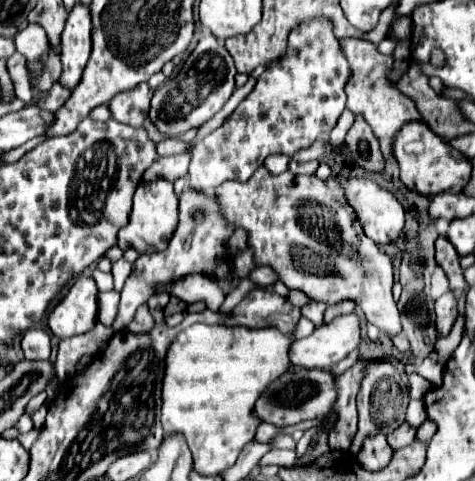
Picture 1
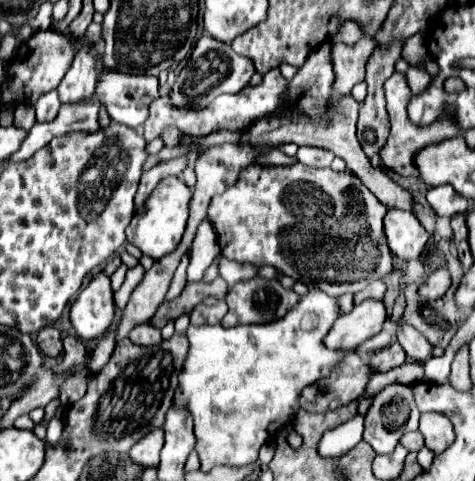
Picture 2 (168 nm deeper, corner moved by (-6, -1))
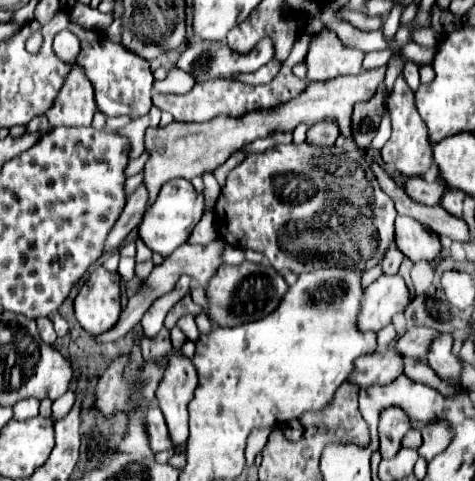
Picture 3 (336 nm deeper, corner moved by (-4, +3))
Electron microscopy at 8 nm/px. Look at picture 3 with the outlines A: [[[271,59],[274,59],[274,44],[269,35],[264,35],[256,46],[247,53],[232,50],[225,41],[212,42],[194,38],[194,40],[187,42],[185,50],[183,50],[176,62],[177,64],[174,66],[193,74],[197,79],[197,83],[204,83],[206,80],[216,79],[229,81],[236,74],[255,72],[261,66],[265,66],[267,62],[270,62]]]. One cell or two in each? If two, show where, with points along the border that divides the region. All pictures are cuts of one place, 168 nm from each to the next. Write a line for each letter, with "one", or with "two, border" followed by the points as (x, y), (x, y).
A: one

